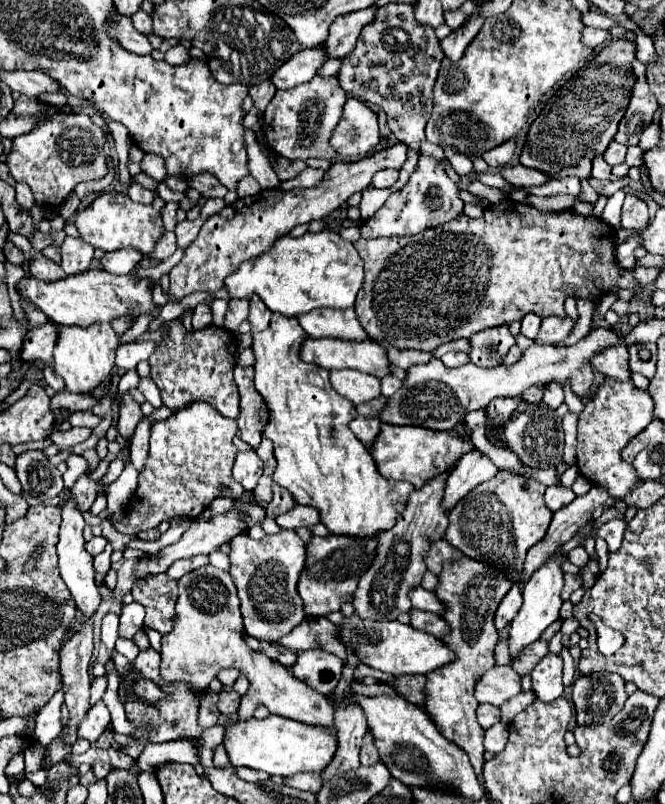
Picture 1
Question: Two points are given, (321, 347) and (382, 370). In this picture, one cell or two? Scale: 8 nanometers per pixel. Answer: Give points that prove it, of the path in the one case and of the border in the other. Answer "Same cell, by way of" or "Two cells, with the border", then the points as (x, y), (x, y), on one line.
Same cell, by way of (354, 345)

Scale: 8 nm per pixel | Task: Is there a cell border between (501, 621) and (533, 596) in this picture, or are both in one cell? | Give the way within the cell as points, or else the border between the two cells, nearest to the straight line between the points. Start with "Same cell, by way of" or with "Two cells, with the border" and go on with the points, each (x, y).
Two cells, with the border (505, 632), (507, 627), (509, 627), (510, 622), (514, 619), (514, 616), (518, 614), (520, 608), (522, 607), (523, 594), (521, 589)

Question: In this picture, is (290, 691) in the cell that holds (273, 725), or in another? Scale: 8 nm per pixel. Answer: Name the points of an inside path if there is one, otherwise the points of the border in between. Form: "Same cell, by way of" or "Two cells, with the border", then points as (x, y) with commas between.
Two cells, with the border (271, 713), (291, 718), (308, 726), (326, 729), (332, 736), (336, 736)

